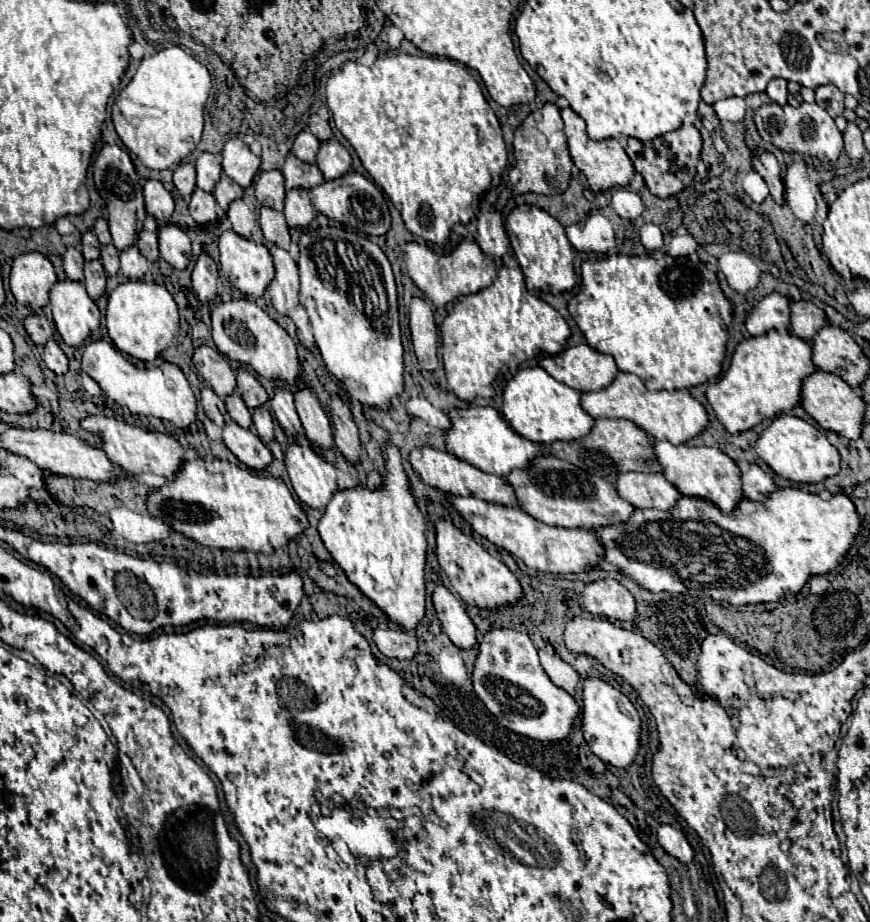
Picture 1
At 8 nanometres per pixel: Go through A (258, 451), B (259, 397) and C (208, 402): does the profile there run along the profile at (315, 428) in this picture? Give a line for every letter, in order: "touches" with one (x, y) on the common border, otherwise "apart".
A: apart
B: apart
C: apart

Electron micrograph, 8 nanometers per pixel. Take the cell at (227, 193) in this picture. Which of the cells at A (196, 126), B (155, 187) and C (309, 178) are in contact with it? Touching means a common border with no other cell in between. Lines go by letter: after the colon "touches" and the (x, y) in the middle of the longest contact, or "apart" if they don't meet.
A: apart
B: apart
C: apart

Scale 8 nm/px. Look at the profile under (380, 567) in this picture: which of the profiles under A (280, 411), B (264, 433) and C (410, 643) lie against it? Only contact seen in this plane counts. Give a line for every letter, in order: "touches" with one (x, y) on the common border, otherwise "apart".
A: apart
B: apart
C: touches (403, 628)

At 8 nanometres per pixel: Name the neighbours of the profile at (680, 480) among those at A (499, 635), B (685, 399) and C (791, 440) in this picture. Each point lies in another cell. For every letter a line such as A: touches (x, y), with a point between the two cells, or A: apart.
A: apart
B: touches (669, 442)
C: apart

